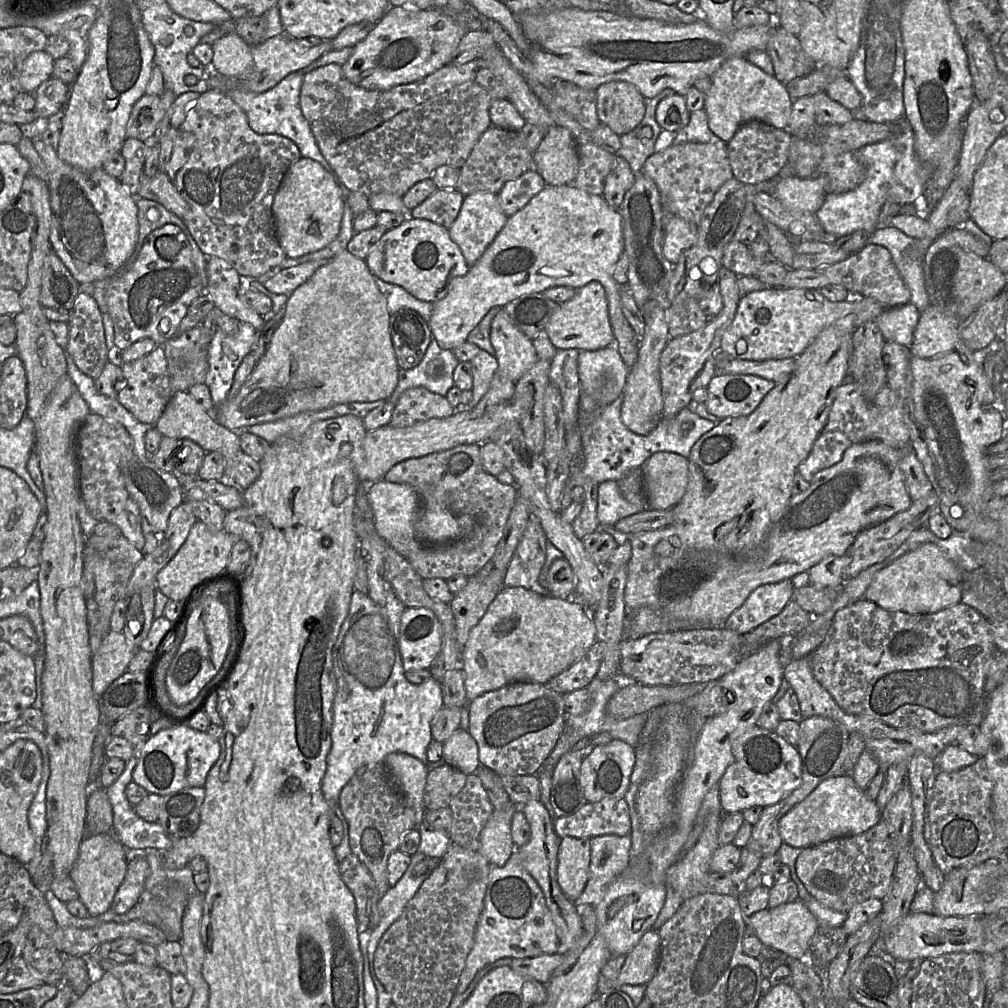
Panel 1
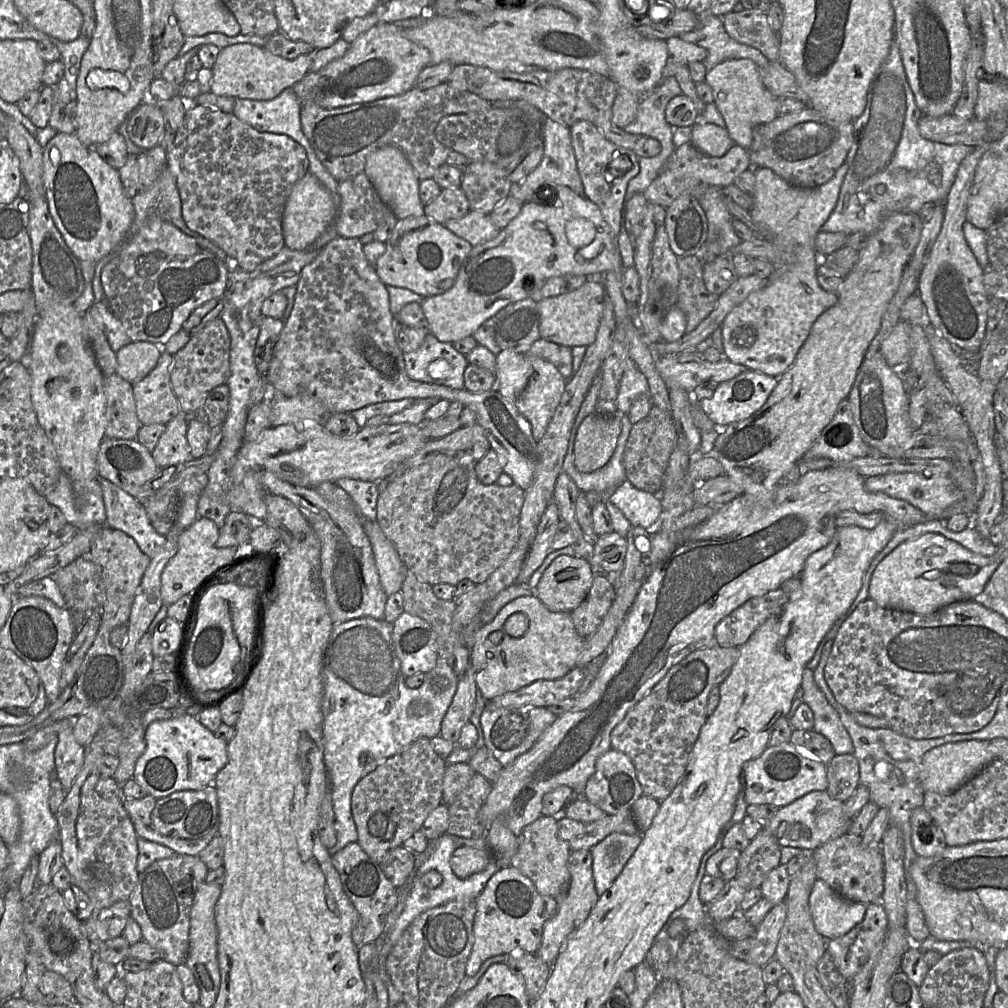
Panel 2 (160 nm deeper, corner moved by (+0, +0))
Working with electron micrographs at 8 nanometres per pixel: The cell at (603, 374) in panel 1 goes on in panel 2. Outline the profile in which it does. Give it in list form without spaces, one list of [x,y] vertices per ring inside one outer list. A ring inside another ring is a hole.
[[[628,361],[628,365],[620,381],[616,399],[618,414],[628,413],[633,401],[643,394],[651,396],[648,381],[645,376]]]

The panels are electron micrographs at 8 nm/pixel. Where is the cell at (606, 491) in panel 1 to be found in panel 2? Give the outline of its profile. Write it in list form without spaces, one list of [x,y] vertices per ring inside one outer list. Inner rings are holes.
[[[627,479],[606,501],[618,507],[631,526],[646,529],[651,528],[664,512],[658,494],[638,489]]]

